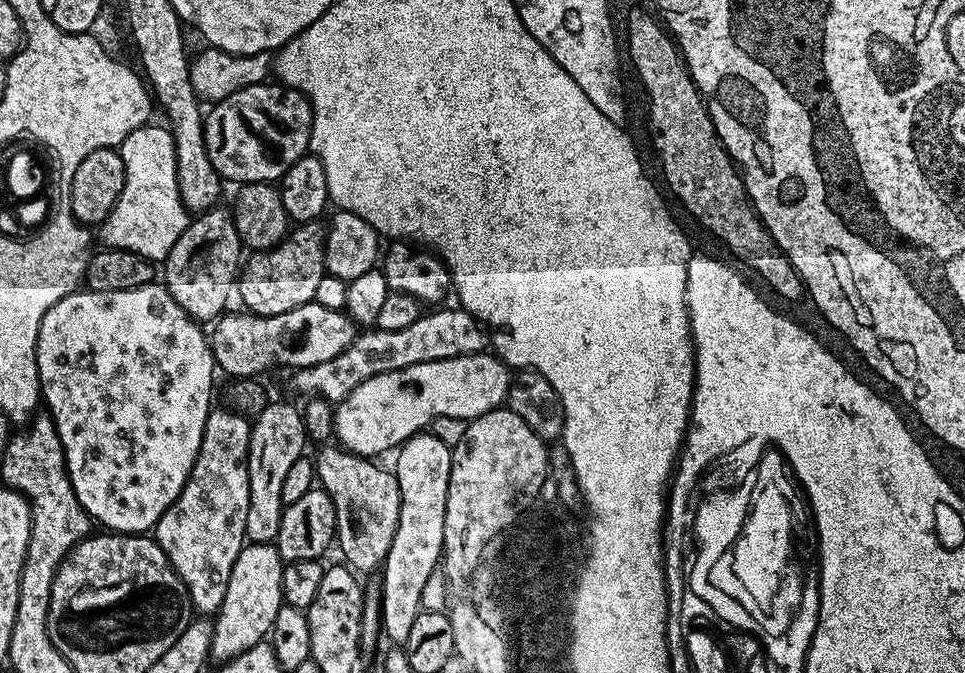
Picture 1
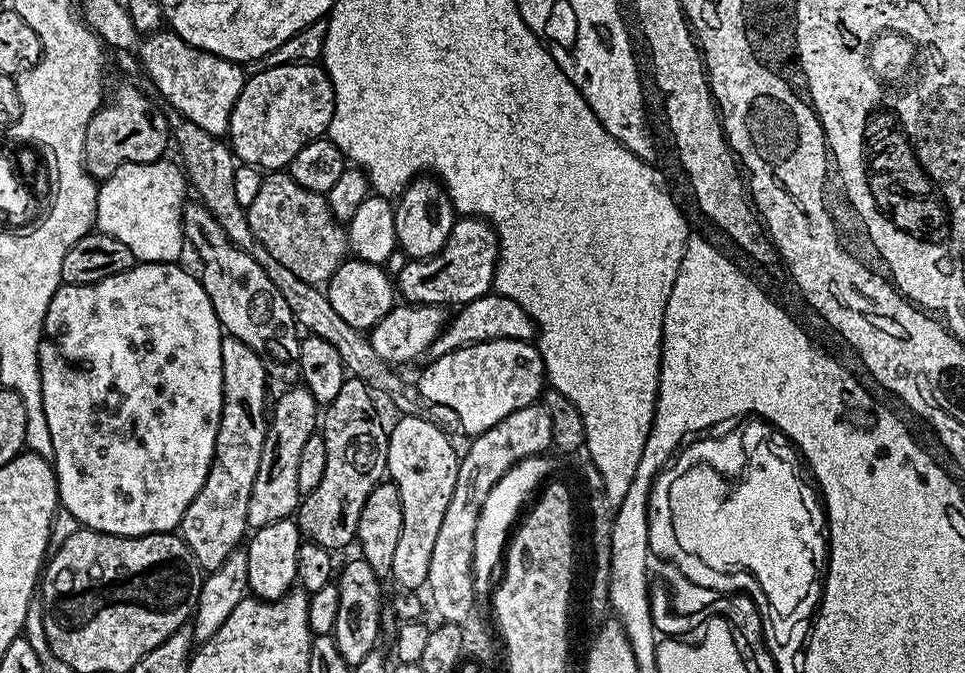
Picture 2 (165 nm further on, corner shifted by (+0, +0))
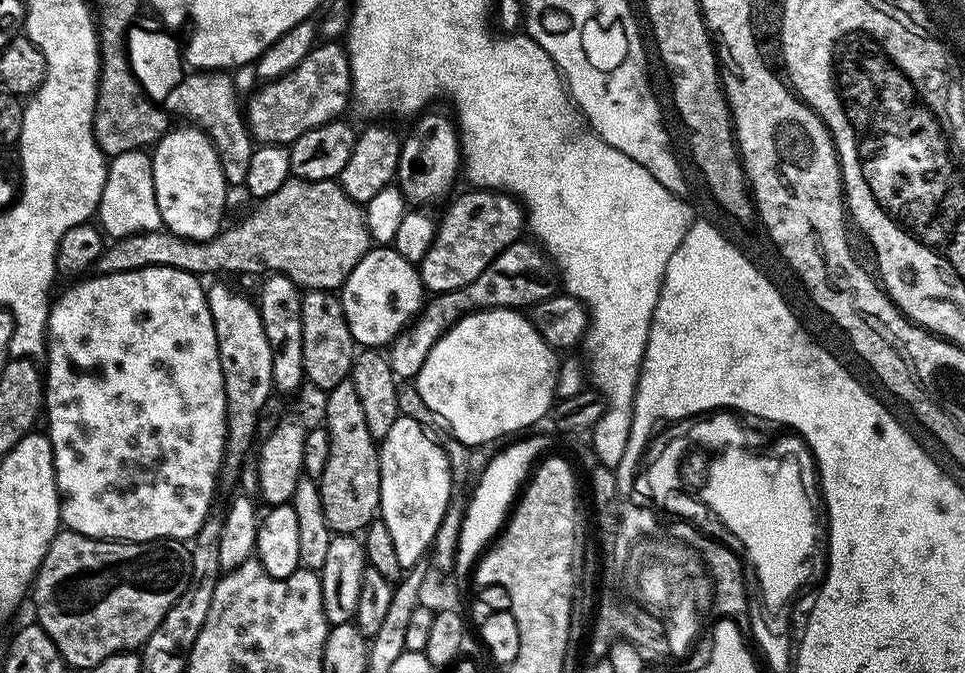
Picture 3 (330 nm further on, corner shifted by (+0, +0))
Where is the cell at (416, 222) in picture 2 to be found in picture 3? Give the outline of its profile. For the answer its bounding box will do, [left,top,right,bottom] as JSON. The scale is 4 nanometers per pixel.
[395,111,462,206]

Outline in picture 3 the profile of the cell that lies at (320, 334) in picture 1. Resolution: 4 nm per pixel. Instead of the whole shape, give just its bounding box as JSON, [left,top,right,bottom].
[386,238,558,381]

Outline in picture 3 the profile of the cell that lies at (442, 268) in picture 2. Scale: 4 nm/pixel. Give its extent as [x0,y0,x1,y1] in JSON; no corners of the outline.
[418,188,526,293]

